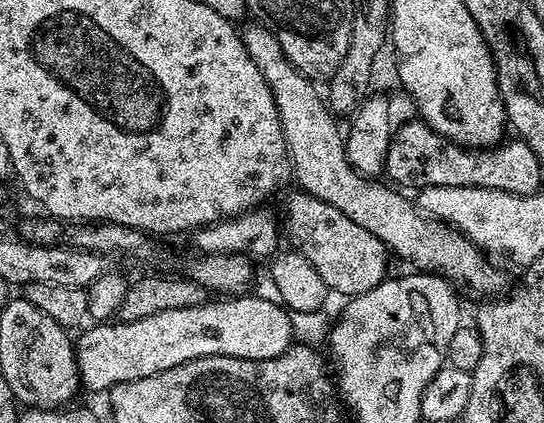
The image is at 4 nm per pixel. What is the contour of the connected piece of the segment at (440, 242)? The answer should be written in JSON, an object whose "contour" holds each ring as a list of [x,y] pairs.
{"contour":[[[251,21],[247,28],[242,28],[241,34],[249,57],[253,57],[253,65],[261,69],[273,93],[277,117],[287,142],[287,154],[291,157],[293,179],[299,182],[296,184],[302,190],[315,199],[333,205],[333,209],[341,209],[349,221],[357,221],[361,229],[369,229],[369,233],[376,235],[387,246],[388,252],[395,254],[396,251],[420,272],[438,273],[460,288],[468,287],[483,295],[479,297],[498,296],[508,286],[506,277],[467,236],[440,220],[424,215],[412,200],[410,203],[405,196],[398,195],[403,193],[394,186],[364,177],[355,170],[354,165],[347,160],[344,132],[341,127],[339,131],[335,124],[336,116],[328,107],[320,88],[318,91],[315,88],[318,86],[287,60],[281,49],[281,41],[273,37],[268,27],[258,21]]]}

